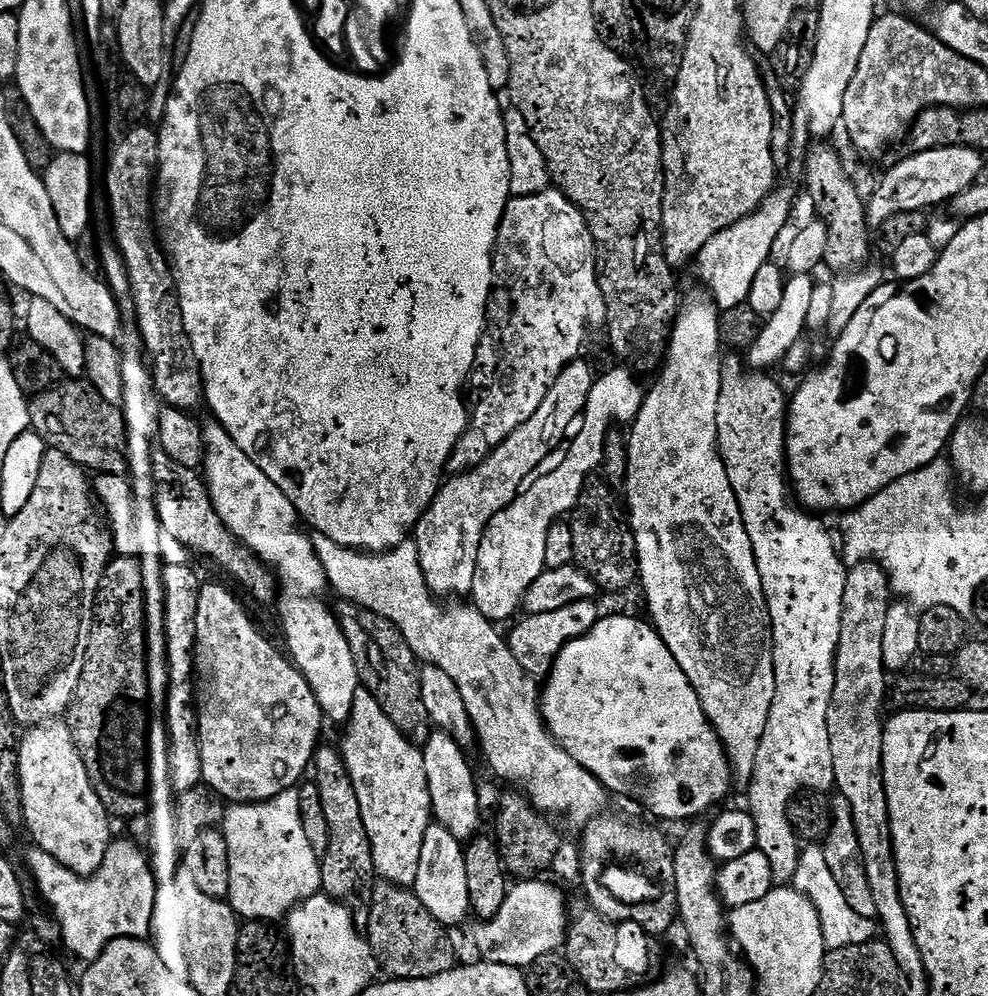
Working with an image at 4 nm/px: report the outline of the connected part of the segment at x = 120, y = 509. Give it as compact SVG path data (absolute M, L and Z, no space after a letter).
M104 476L101 481L100 496L104 499L104 508L108 511L109 522L112 523L112 540L116 543L116 552L120 556L151 558L165 565L189 563L189 549L167 532L152 504L136 497L128 481L119 480L117 476Z

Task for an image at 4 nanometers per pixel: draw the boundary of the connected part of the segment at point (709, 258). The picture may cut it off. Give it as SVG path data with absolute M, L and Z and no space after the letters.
M780 186L762 201L756 211L739 220L734 226L714 234L714 238L706 242L698 257L700 276L704 279L705 286L712 291L711 299L717 309L733 308L747 301L750 286L754 286L754 277L764 264L773 259L772 247L791 216L792 192Z

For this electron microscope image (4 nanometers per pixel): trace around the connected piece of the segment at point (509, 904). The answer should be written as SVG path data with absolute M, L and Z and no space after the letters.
M537 878L513 883L496 917L477 923L472 936L476 939L477 950L484 955L481 957L487 963L528 970L538 958L565 947L570 915L564 905L564 896L554 885L543 882L543 879Z

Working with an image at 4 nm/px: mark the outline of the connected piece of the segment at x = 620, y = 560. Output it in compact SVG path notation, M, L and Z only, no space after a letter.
M603 479L595 480L585 484L584 492L580 495L580 503L570 516L574 536L574 564L596 583L597 589L624 592L632 583L637 583L640 575L636 539L632 533L629 513L621 497L619 500L612 493L613 485Z

